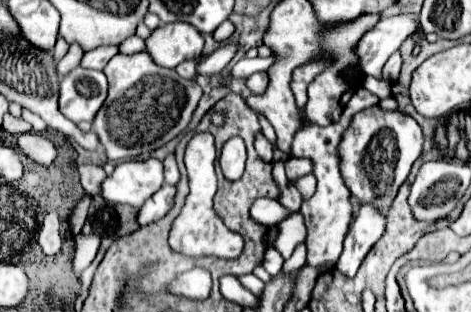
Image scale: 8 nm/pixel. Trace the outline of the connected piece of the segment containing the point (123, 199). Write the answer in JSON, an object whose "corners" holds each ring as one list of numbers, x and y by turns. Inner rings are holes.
{"corners":[[148,157,144,161,118,163,114,173,102,183,102,197,110,203,132,205,140,209,150,195,164,185,162,161]]}

